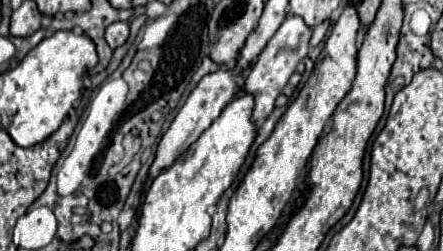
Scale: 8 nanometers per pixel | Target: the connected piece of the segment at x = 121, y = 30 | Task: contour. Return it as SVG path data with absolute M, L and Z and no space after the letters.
M114 22L106 28L106 42L110 48L118 48L128 40L128 22Z

